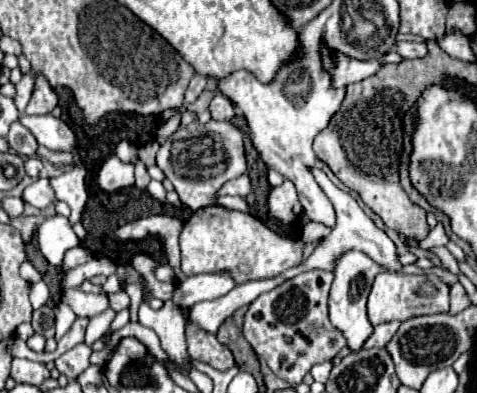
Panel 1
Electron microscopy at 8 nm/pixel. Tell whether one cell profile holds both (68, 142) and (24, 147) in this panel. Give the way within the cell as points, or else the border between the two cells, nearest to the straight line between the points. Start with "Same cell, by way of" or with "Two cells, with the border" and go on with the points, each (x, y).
Two cells, with the border (19, 119), (31, 131), (31, 134), (35, 136), (38, 145)

